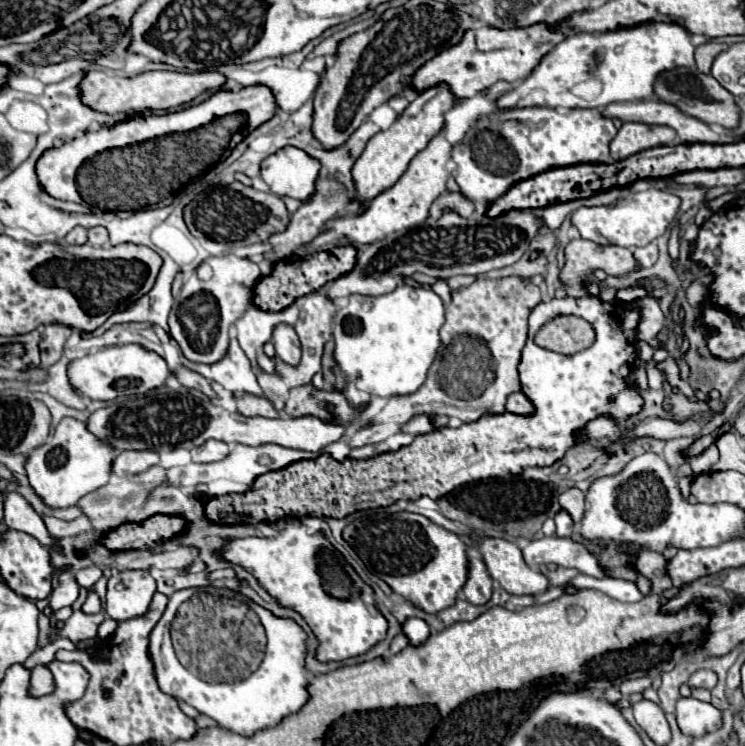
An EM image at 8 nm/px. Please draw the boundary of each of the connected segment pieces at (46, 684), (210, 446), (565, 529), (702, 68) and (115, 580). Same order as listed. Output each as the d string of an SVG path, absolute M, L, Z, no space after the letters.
M37 666L33 670L33 676L31 676L31 694L33 696L43 696L43 694L51 692L51 688L53 688L51 672L45 666Z
M207 440L207 444L201 444L199 448L191 450L191 460L193 462L217 462L227 456L229 448L225 442L219 440Z
M567 510L557 512L557 516L555 516L555 524L557 524L557 534L559 534L559 536L571 536L573 526L575 526Z
M705 42L705 44L697 46L697 50L695 50L697 70L699 70L699 72L709 74L709 70L711 70L711 64L713 64L715 56L717 56L721 50L725 50L725 48L727 48L727 44L719 44L719 42Z
M123 570L107 582L105 612L117 620L143 616L155 594L155 580L147 570Z

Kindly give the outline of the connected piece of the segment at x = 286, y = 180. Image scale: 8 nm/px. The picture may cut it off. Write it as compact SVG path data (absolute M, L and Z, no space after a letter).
M295 146L281 148L261 162L261 178L269 190L277 196L291 196L301 202L315 192L315 176L319 170L319 160Z

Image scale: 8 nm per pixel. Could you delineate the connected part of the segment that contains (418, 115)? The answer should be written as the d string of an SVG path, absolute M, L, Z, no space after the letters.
M445 82L431 86L427 90L421 90L415 96L415 100L405 108L405 112L391 124L391 128L377 132L369 140L365 152L355 162L355 168L353 168L353 180L357 184L355 198L363 200L361 206L365 206L365 202L375 198L379 192L391 188L391 184L395 184L395 180L399 180L399 176L407 170L413 156L417 152L421 152L433 136L437 136L441 132L441 128L445 124L445 112L449 112L455 106L455 102L457 102L457 98L453 96L451 88Z

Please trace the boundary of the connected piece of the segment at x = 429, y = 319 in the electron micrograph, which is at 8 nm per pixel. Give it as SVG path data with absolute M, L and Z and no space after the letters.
M399 284L393 292L389 292L389 294L383 294L383 296L359 296L359 294L355 294L355 296L349 296L349 300L347 300L347 306L343 306L339 312L337 312L337 316L335 316L335 324L333 324L333 340L335 340L335 360L337 360L337 364L341 366L341 370L343 372L347 372L349 376L353 376L355 378L355 382L357 382L357 388L359 390L365 390L365 392L369 392L371 396L393 396L393 394L411 394L411 392L415 392L421 384L423 384L423 380L427 378L427 370L429 370L429 366L431 366L431 362L435 360L435 352L437 352L437 348L439 348L439 328L443 326L443 320L445 320L445 308L443 308L443 300L433 292L433 290L427 290L427 288L423 288L423 286L417 286L417 288L413 288L413 286L407 286L407 284Z

